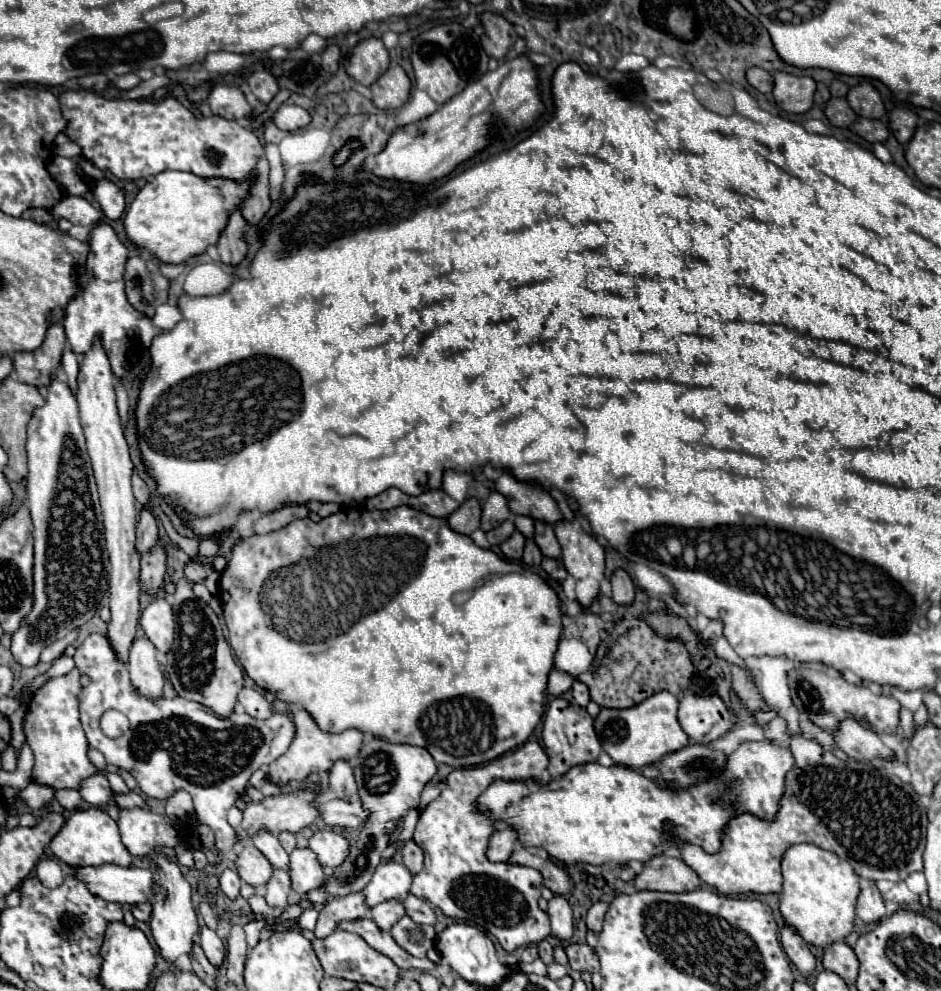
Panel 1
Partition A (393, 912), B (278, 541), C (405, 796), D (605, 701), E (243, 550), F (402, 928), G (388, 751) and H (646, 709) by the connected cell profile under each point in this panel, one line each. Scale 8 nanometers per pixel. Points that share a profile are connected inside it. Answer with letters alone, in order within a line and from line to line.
A
B E
C G
D
F
H

